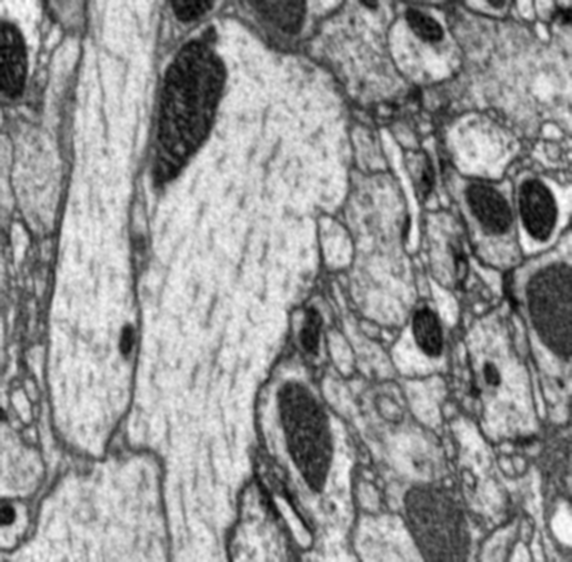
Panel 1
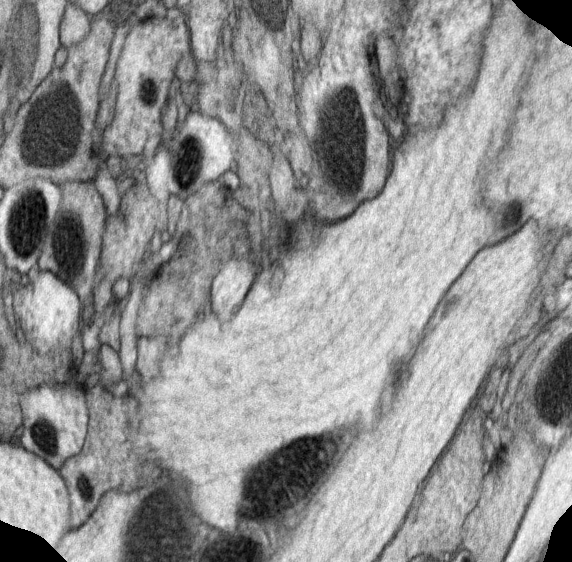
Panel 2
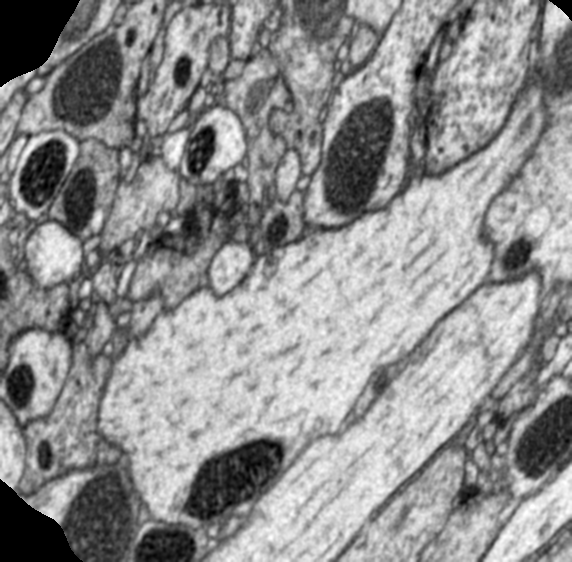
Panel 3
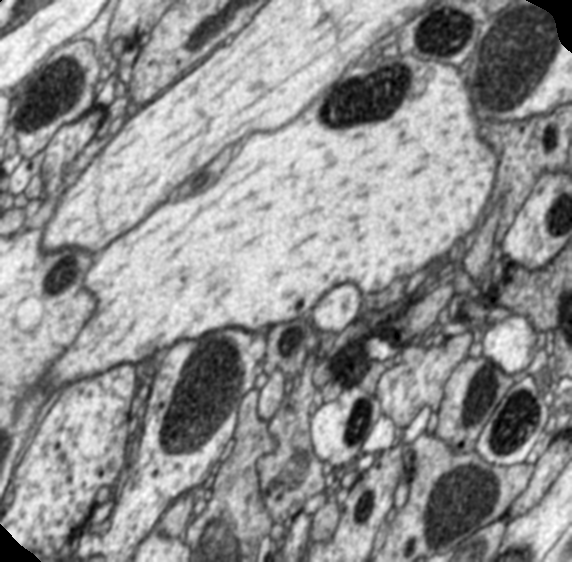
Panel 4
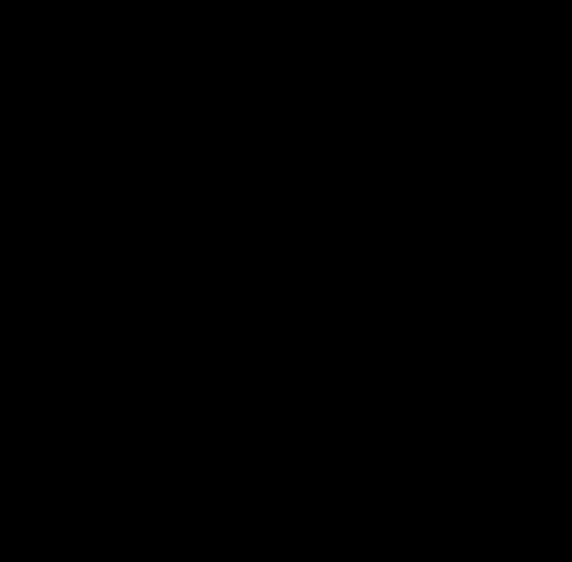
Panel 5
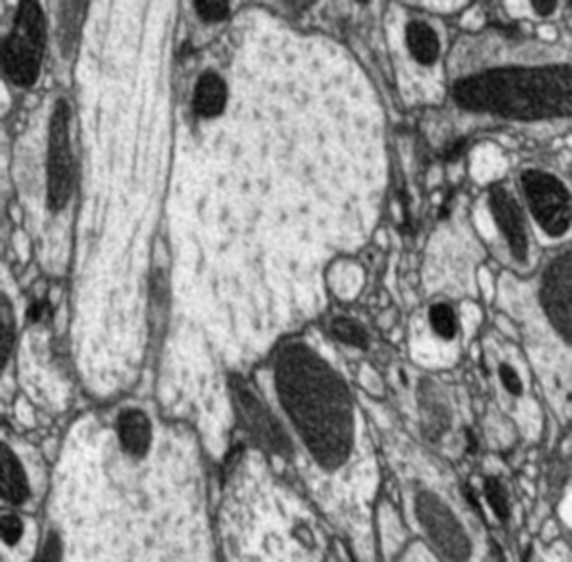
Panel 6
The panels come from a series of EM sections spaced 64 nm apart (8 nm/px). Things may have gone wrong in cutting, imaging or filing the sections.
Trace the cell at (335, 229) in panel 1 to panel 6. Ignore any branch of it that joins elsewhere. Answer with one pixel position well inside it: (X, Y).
(347, 277)

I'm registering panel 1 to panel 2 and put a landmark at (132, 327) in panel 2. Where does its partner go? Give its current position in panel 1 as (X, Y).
(401, 175)

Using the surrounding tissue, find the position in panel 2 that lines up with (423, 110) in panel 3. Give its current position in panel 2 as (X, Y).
(385, 89)

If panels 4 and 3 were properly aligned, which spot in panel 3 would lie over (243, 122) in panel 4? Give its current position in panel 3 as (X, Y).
(349, 433)

